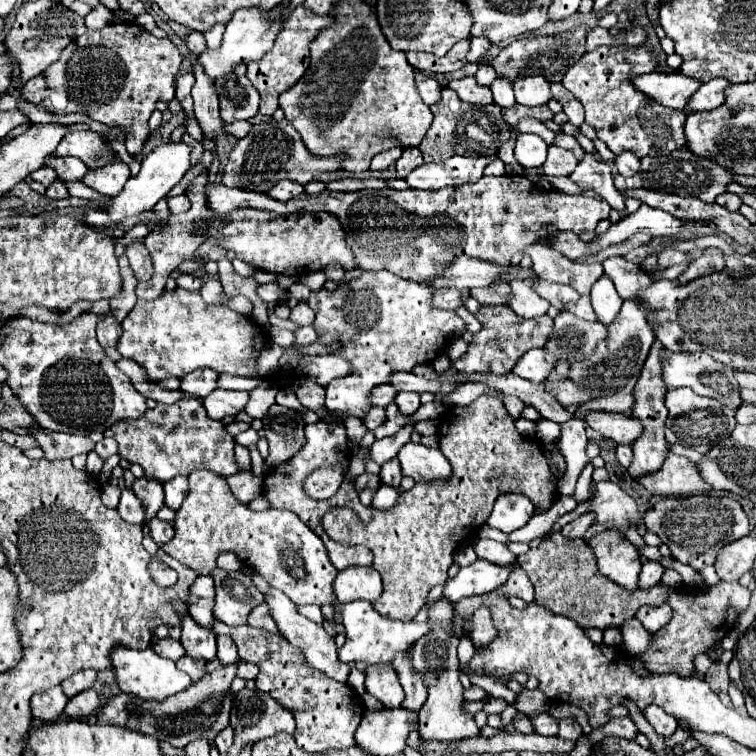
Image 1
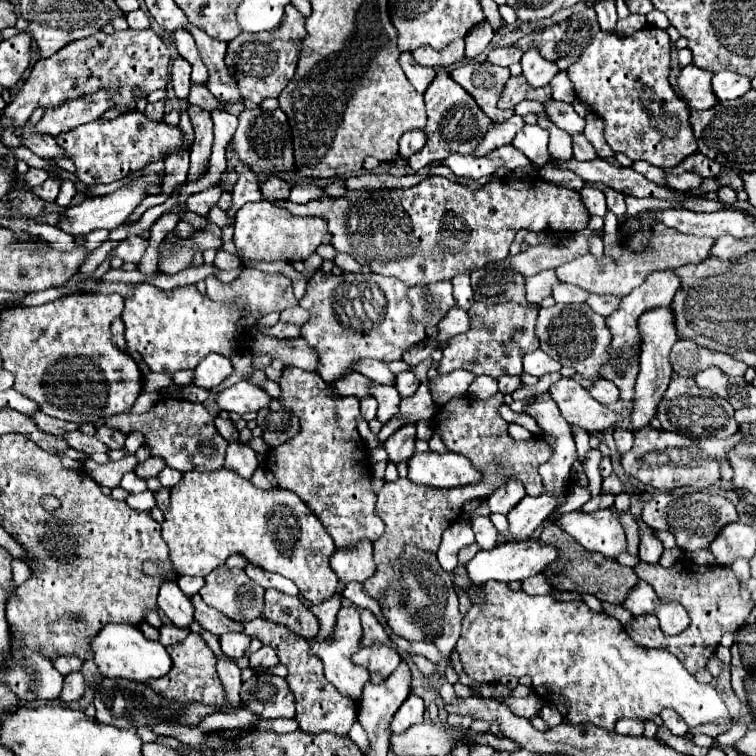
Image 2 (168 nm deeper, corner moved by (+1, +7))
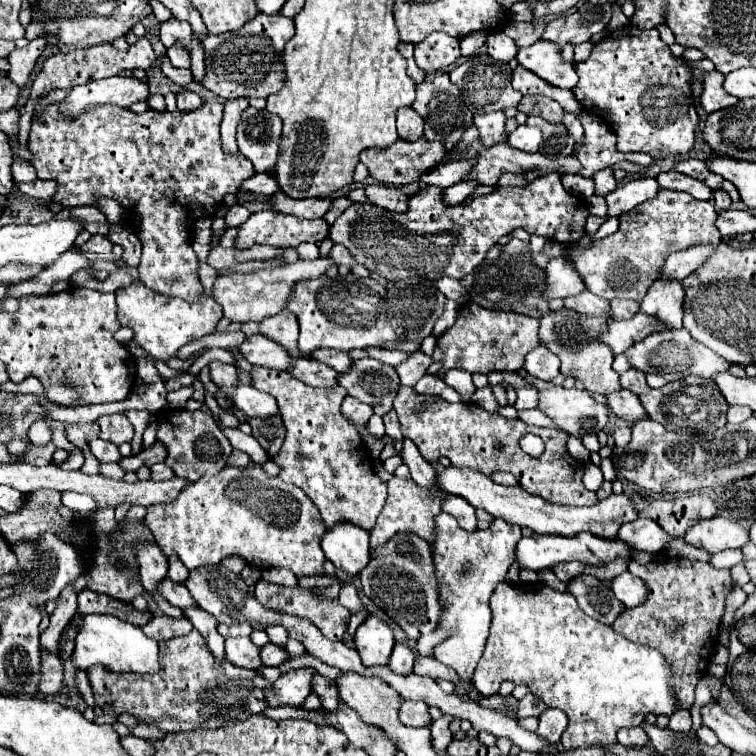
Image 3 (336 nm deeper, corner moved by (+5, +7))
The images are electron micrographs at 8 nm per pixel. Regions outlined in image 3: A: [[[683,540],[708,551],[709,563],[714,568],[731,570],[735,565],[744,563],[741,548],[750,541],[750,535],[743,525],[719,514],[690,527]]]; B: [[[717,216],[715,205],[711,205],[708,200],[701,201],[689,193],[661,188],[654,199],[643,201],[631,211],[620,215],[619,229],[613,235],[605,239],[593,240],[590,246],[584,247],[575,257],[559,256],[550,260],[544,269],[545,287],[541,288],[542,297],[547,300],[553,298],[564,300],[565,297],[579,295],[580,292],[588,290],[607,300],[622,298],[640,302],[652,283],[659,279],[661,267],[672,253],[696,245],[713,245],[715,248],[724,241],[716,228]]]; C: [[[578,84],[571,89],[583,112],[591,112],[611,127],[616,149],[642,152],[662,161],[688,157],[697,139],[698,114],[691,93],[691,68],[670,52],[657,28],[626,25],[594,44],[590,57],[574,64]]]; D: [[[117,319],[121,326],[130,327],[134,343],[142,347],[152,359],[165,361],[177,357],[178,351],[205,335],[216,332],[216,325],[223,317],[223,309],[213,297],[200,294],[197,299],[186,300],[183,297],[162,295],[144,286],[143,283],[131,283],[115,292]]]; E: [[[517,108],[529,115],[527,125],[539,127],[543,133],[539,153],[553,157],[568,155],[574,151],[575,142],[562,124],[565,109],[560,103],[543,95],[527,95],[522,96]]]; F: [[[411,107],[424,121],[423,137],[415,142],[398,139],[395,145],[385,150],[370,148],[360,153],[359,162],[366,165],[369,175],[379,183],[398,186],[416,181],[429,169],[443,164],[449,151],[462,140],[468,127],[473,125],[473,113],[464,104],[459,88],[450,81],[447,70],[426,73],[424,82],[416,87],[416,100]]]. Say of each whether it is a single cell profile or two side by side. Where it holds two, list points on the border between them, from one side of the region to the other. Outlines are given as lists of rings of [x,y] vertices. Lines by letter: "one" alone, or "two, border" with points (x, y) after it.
A: two, border (740, 549), (726, 548), (709, 554)
B: two, border (570, 257), (569, 263), (583, 282), (585, 289)
C: one
D: one
E: two, border (529, 116), (537, 115), (550, 122), (561, 123)
F: two, border (423, 137), (429, 141), (437, 141), (449, 150)

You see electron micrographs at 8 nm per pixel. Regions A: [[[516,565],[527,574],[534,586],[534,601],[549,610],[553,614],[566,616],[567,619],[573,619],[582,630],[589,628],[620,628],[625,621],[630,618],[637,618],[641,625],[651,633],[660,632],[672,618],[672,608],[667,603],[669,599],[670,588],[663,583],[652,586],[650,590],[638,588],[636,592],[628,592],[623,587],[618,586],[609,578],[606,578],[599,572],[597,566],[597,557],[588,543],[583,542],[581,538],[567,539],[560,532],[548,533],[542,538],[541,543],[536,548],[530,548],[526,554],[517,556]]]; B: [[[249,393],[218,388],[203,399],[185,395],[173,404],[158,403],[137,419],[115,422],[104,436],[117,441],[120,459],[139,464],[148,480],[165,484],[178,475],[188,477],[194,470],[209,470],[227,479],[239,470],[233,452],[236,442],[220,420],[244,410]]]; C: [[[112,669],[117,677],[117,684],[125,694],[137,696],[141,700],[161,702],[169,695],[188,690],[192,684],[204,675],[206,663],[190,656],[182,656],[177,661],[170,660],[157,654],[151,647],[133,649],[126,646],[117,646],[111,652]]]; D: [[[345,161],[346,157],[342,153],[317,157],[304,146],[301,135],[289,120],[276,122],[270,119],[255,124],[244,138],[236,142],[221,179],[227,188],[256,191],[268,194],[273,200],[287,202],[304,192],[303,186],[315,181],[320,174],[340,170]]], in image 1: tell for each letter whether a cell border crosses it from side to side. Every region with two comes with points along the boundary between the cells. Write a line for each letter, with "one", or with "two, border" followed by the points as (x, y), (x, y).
A: two, border (665, 604), (656, 606), (643, 605), (634, 614), (634, 617)
B: two, border (200, 399), (199, 401), (206, 413), (219, 421)
C: two, border (176, 661), (175, 663), (194, 682)
D: two, border (303, 185), (298, 181), (281, 179), (268, 190), (268, 193)

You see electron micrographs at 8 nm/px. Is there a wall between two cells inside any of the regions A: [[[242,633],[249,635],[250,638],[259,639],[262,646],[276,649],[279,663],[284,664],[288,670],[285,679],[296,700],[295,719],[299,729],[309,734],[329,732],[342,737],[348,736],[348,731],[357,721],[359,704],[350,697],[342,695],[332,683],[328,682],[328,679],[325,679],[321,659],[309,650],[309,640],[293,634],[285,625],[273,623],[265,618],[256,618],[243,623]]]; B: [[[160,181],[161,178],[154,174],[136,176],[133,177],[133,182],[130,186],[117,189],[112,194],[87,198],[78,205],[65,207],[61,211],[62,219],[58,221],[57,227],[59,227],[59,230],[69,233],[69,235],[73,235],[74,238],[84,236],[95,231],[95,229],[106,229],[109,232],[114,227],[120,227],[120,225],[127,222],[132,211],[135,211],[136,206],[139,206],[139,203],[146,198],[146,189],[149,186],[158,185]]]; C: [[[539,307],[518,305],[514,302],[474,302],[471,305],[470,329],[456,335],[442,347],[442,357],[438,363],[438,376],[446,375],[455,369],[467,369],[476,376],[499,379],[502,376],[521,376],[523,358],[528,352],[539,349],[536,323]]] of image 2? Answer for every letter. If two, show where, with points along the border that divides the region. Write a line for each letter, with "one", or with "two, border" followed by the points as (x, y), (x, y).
A: one
B: one
C: one

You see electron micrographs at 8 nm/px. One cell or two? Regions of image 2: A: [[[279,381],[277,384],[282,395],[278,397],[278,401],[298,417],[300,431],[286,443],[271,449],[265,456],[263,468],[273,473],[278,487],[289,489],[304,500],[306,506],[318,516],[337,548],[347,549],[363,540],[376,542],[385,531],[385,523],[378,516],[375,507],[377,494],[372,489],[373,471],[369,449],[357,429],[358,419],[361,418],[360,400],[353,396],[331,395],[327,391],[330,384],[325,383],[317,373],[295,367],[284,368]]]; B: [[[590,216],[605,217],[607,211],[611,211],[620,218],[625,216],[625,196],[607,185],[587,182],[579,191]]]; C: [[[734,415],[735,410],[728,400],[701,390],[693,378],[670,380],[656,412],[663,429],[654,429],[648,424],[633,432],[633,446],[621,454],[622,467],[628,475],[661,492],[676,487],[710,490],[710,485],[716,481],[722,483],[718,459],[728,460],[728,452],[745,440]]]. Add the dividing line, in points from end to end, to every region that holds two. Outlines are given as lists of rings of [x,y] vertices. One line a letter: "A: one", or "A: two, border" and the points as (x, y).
A: one
B: two, border (586, 185), (598, 188), (604, 194), (607, 210)
C: two, border (663, 429), (671, 430), (690, 438), (726, 438), (738, 430)

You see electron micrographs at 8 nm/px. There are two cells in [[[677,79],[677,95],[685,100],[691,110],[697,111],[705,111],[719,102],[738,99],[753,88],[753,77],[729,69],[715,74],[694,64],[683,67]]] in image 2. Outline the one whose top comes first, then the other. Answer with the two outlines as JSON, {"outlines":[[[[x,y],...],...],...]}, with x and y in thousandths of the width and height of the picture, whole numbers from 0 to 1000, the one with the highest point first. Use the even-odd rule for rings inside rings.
{"outlines":[[[[918,85],[903,89],[896,103],[896,126],[906,132],[914,146],[933,147],[944,142],[951,136],[942,115],[944,99],[944,95],[926,91]]],[[[964,91],[948,94],[942,103],[942,115],[951,135],[976,131],[993,120],[996,102],[975,98]]]]}

